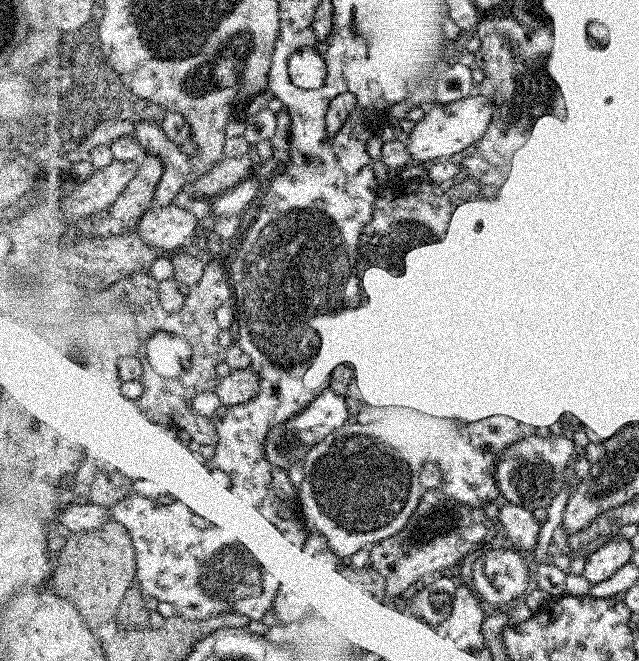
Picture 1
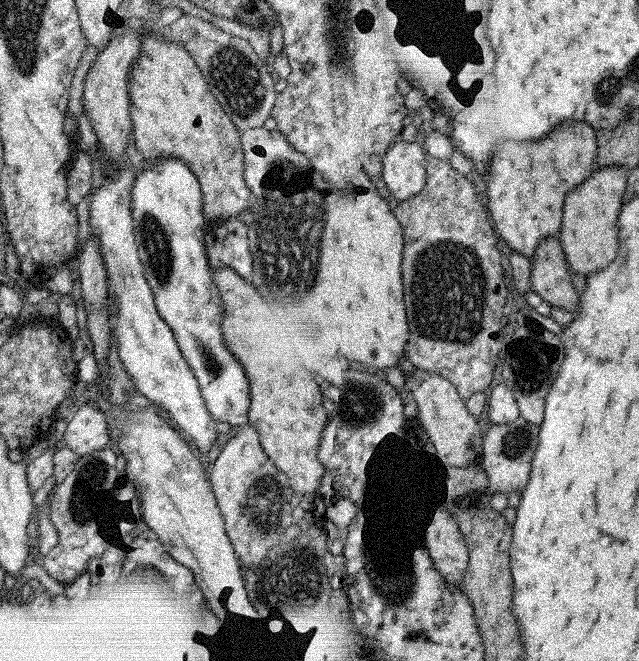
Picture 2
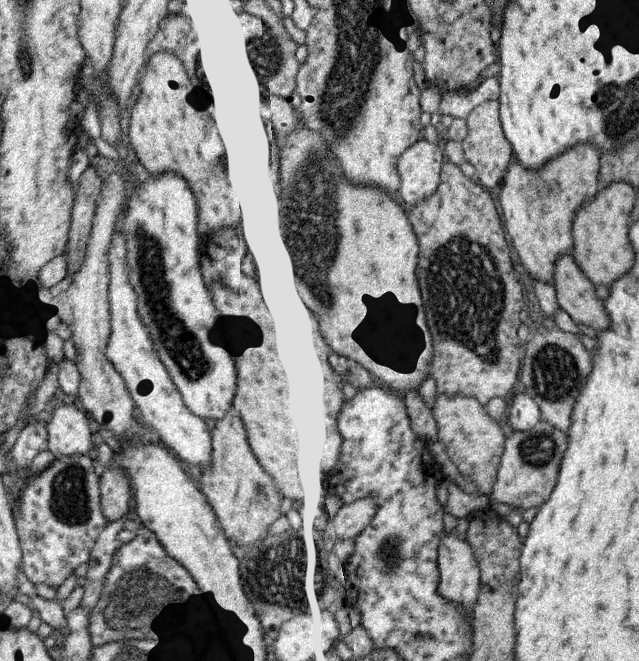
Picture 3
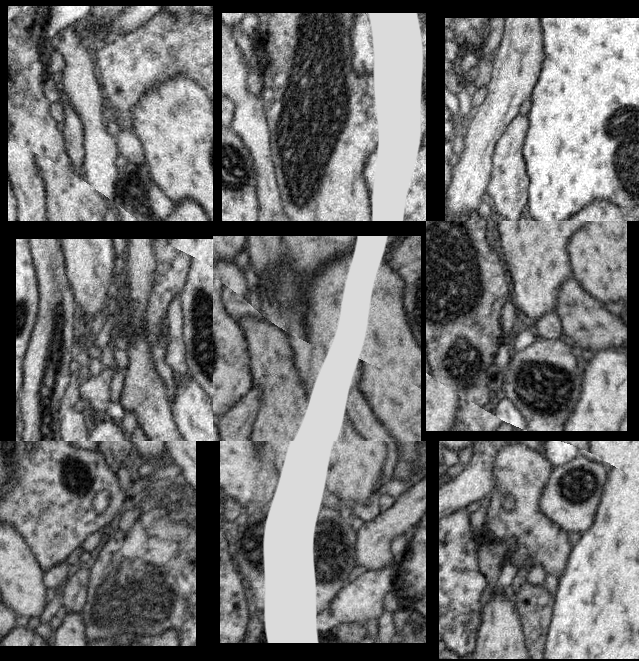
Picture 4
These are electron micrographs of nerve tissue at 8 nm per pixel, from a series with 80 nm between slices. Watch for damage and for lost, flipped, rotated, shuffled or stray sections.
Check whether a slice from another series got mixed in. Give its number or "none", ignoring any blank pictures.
1

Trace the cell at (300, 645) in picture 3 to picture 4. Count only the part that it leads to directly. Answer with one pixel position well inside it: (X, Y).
(362, 600)

